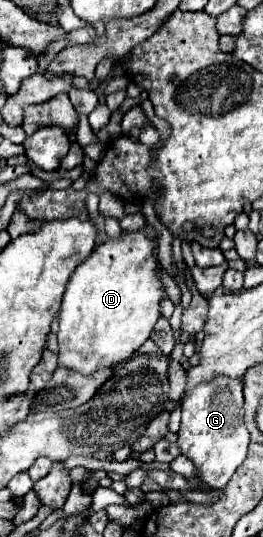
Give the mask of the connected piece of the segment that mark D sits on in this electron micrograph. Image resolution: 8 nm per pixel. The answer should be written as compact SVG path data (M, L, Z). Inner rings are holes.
M150 226L142 232L108 238L74 270L58 312L58 364L62 368L92 376L102 368L126 362L150 338L160 318L160 298L166 294L164 284L154 274L152 238Z

